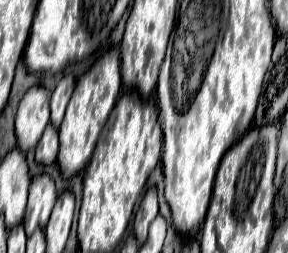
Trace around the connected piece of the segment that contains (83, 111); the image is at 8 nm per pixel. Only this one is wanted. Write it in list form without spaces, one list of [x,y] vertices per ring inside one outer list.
[[[110,49],[108,53],[104,53],[100,57],[100,61],[94,63],[90,67],[90,71],[78,79],[74,95],[68,103],[64,121],[60,125],[58,165],[60,165],[64,179],[70,179],[86,169],[86,165],[92,157],[92,151],[96,147],[98,135],[100,135],[118,95],[120,95],[120,87],[122,87],[122,79],[120,79],[120,53],[118,53],[118,49]]]

